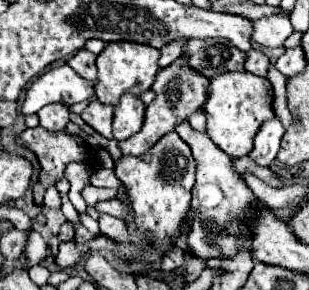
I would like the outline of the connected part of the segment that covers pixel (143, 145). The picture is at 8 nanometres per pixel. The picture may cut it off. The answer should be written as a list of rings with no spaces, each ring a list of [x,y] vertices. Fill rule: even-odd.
[[[179,56],[173,64],[169,64],[167,68],[163,68],[157,78],[155,84],[151,86],[151,90],[155,92],[155,100],[147,106],[145,110],[145,122],[143,128],[131,136],[129,140],[119,142],[119,148],[123,154],[131,154],[131,156],[141,156],[145,154],[159,138],[163,138],[165,134],[173,132],[177,124],[185,122],[191,114],[203,110],[205,102],[207,102],[207,90],[209,90],[211,80],[207,76],[203,76],[201,72],[197,72],[195,68],[191,68],[187,64],[187,56]]]

